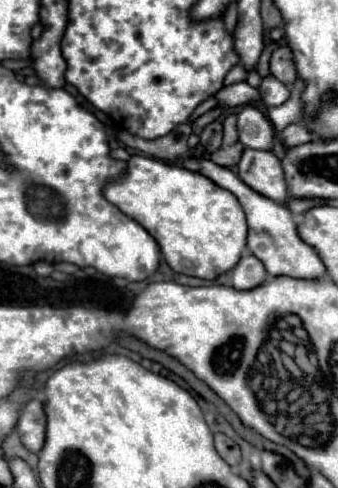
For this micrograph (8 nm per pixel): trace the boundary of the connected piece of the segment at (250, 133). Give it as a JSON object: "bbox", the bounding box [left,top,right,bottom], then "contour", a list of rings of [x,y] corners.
{"bbox":[238,104,274,152],"contour":[[[248,104],[238,114],[238,134],[240,134],[240,142],[246,148],[272,152],[274,128],[270,120],[264,116],[264,112],[260,112],[256,106]]]}

